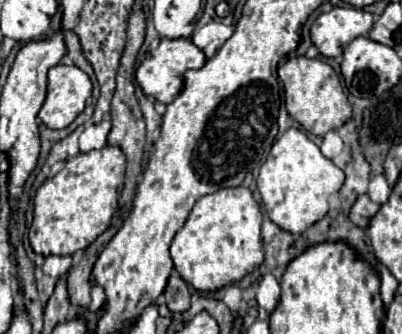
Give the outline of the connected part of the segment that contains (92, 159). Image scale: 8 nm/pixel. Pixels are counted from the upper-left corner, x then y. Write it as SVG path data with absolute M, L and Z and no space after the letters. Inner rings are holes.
M106 145L98 151L80 153L68 159L62 171L46 179L34 197L34 221L30 225L30 245L34 253L44 257L74 255L76 251L84 251L98 235L102 235L118 213L124 171L124 153L118 147Z

